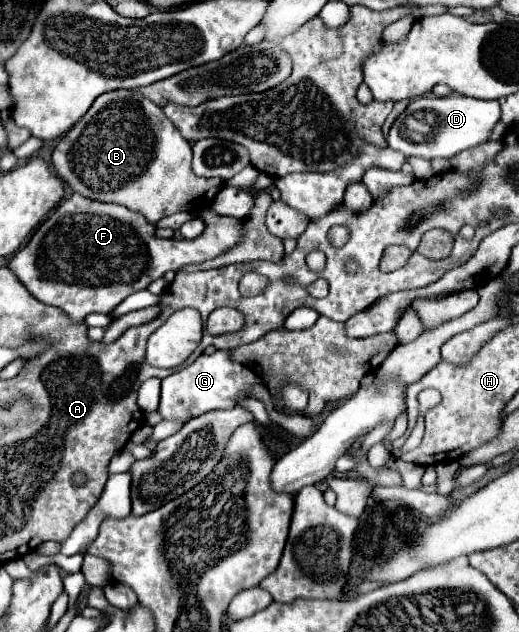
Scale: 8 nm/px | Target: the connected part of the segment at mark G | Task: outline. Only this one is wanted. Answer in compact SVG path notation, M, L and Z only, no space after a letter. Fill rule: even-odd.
M215 351L213 355L203 353L189 367L181 369L181 371L175 371L173 375L169 375L169 377L165 377L161 381L161 403L157 407L157 413L161 417L163 417L163 413L169 415L169 417L163 417L163 419L183 415L177 421L187 423L189 419L199 417L199 415L203 415L207 411L235 407L235 403L237 403L237 399L241 395L255 397L251 389L259 381L261 379L259 379L259 375L255 371L251 371L249 367L245 367L241 363L231 361L227 351Z

